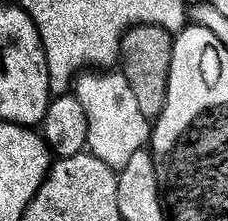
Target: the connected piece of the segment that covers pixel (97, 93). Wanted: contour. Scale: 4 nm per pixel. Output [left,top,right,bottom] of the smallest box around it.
[74,71,151,170]

